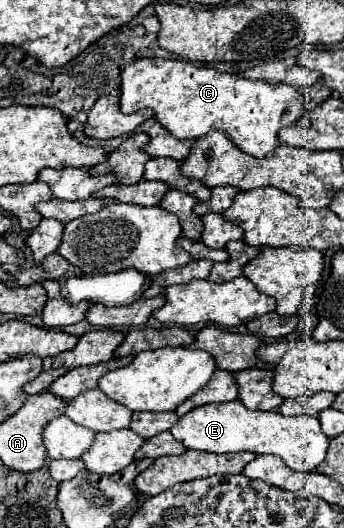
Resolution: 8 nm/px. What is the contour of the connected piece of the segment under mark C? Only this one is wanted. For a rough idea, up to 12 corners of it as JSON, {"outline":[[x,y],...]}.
{"outline":[[135,59],[121,113],[177,139],[223,131],[257,159],[305,95],[179,59]]}

